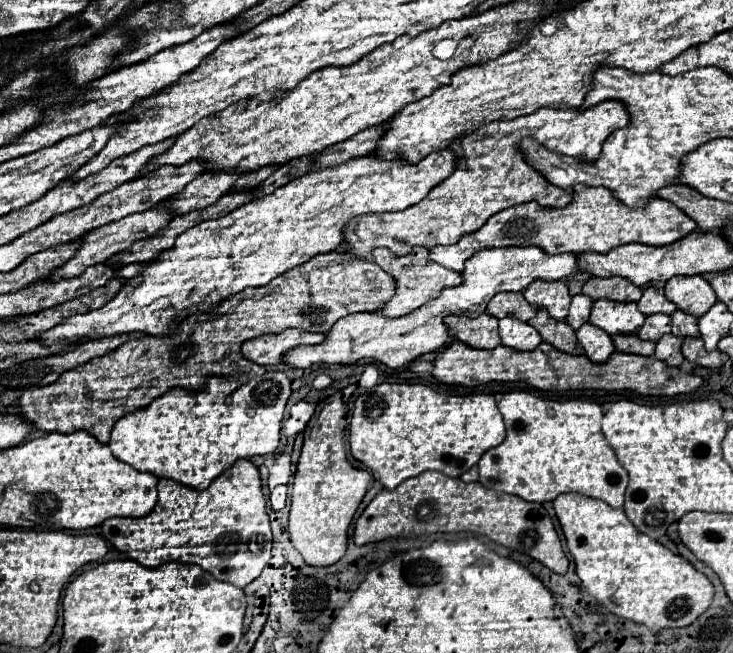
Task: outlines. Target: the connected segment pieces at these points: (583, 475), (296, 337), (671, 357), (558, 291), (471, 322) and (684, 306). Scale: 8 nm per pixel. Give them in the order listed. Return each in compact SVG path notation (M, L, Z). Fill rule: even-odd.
M511 391L505 393L499 401L499 411L505 417L507 437L501 445L489 449L479 459L479 483L503 491L519 495L527 501L553 501L561 493L579 493L585 497L593 497L605 501L611 507L623 507L623 493L627 487L627 471L619 465L613 449L609 447L605 435L601 433L601 417L603 411L597 403L583 399L569 401L549 401L541 399L527 391Z
M285 329L275 335L261 335L243 343L241 351L247 359L259 365L275 365L281 363L283 357L297 345L315 345L325 339L323 333L307 333L299 329Z
M665 335L665 337L661 337L661 339L657 341L655 357L667 361L667 363L673 365L673 367L679 367L679 365L685 361L685 357L683 357L683 353L681 353L681 341L683 341L683 339L681 339L681 337L675 337L675 335Z
M533 281L525 289L525 299L535 305L535 307L545 307L551 317L555 319L565 319L569 311L569 301L567 301L567 285L563 281Z
M481 313L479 317L459 317L459 315L449 315L443 319L449 331L469 347L479 347L479 349L495 349L501 345L499 333L497 333L497 317L489 313Z
M701 275L671 277L665 285L665 295L677 305L677 309L695 317L707 313L717 301L711 285Z

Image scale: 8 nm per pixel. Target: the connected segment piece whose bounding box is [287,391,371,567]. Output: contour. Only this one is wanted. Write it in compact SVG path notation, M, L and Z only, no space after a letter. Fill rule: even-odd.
M337 391L319 403L317 413L311 417L303 431L305 441L295 473L287 531L293 547L303 555L307 565L327 567L345 555L349 523L371 481L369 471L353 467L347 459L343 441L345 415L347 407L341 401L341 393Z

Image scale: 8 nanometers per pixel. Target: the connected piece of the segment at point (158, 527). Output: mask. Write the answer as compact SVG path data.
M239 459L231 469L221 473L205 491L183 487L171 479L159 479L157 487L159 487L159 499L149 515L141 519L115 517L103 521L101 525L103 539L145 567L159 567L161 563L167 561L195 563L201 569L209 571L215 579L227 581L235 587L245 587L247 583L251 583L261 575L263 567L271 557L271 527L269 527L267 505L261 491L261 477L257 467L249 459Z

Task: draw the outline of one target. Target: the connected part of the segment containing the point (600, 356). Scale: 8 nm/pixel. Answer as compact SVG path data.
M585 323L577 329L577 339L581 343L581 347L585 349L585 355L593 361L593 363L603 363L609 359L609 355L615 351L615 345L609 337L609 333L605 333L603 329Z

